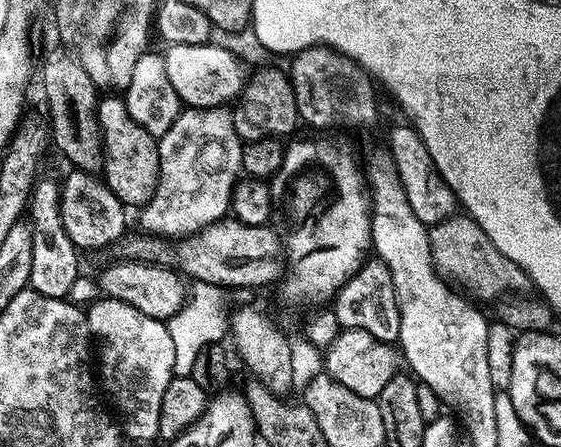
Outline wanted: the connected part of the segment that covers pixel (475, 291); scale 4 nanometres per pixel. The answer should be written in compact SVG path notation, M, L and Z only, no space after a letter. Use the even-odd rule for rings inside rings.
M452 215L444 221L436 222L429 233L431 264L435 266L439 277L479 303L495 303L508 295L522 294L519 293L522 289L530 290L532 283L527 272L517 267L513 259L501 255L497 247L493 247L489 235L481 231L481 227L470 215L459 216Z

